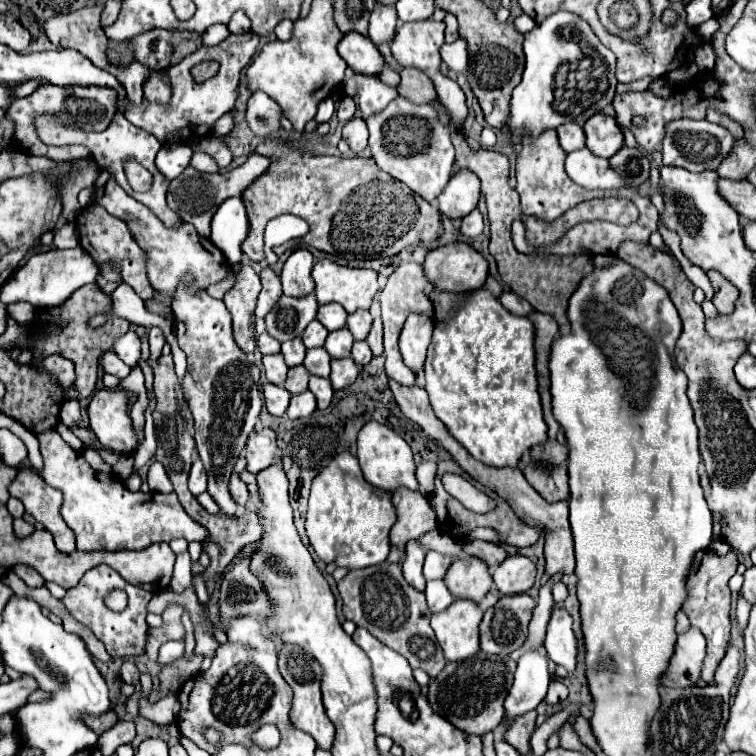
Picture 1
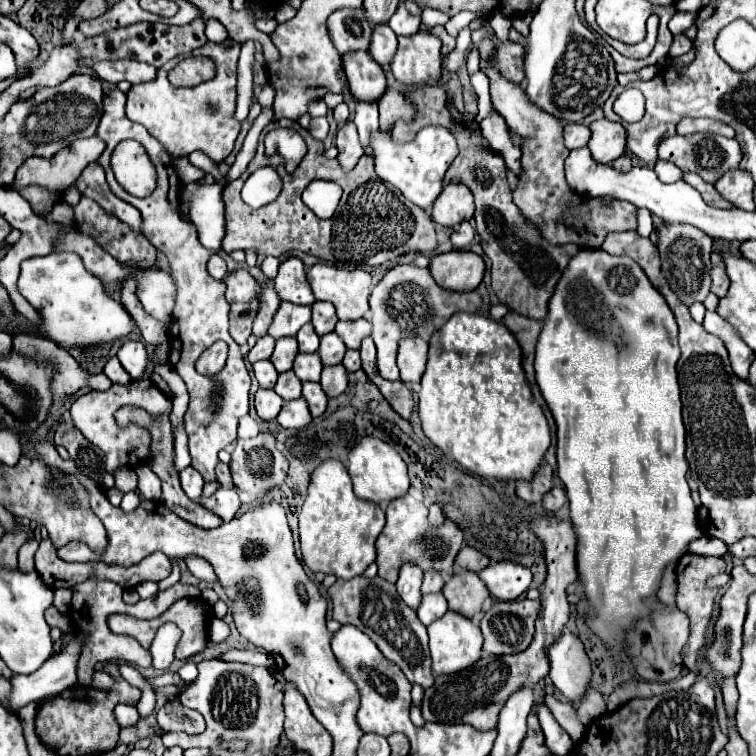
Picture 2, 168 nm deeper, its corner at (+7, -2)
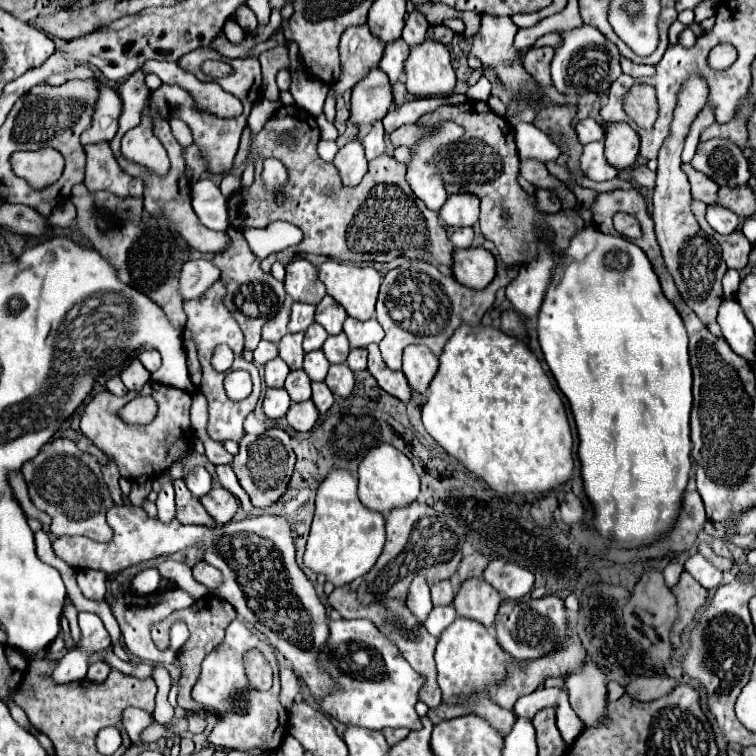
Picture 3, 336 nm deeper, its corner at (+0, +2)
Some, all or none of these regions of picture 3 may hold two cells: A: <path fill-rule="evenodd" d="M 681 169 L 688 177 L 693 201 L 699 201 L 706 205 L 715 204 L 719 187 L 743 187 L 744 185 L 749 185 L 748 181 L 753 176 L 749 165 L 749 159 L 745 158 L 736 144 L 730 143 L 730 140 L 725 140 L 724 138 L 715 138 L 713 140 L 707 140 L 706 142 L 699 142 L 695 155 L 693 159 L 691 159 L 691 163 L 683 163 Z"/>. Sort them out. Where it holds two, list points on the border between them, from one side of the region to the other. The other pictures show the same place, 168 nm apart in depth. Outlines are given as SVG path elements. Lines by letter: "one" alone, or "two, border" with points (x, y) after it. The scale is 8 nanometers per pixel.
A: two, border (691, 163), (692, 166), (707, 175), (718, 187)

